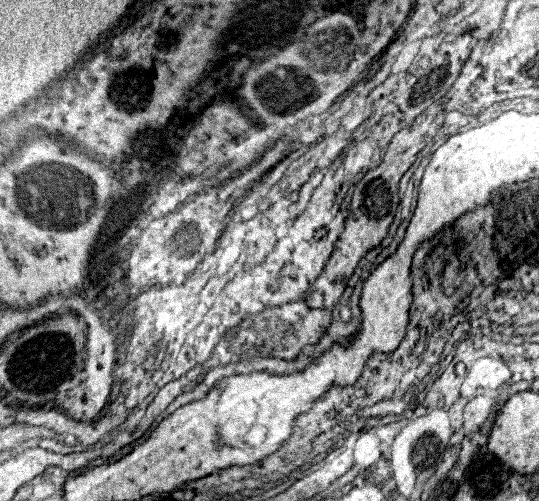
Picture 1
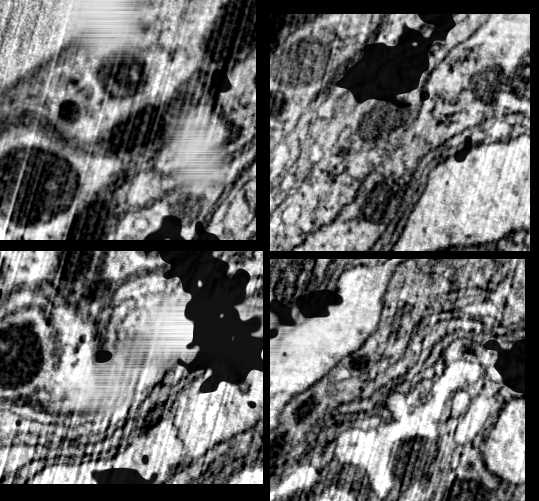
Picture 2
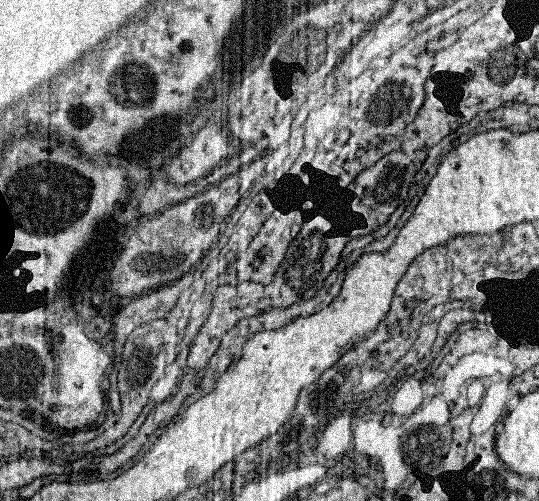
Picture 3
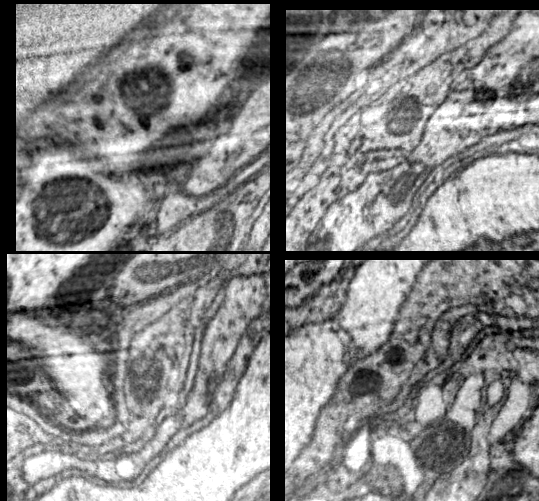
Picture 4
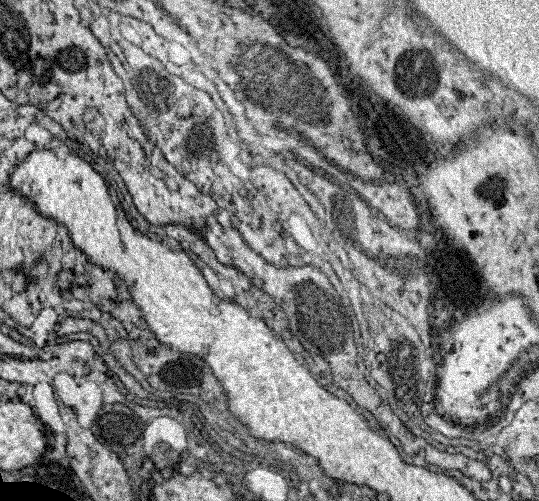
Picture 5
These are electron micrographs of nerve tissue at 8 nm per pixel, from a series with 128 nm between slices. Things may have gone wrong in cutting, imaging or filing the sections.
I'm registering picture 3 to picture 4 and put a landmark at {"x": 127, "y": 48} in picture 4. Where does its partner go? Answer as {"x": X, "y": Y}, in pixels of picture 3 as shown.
{"x": 114, "y": 42}

